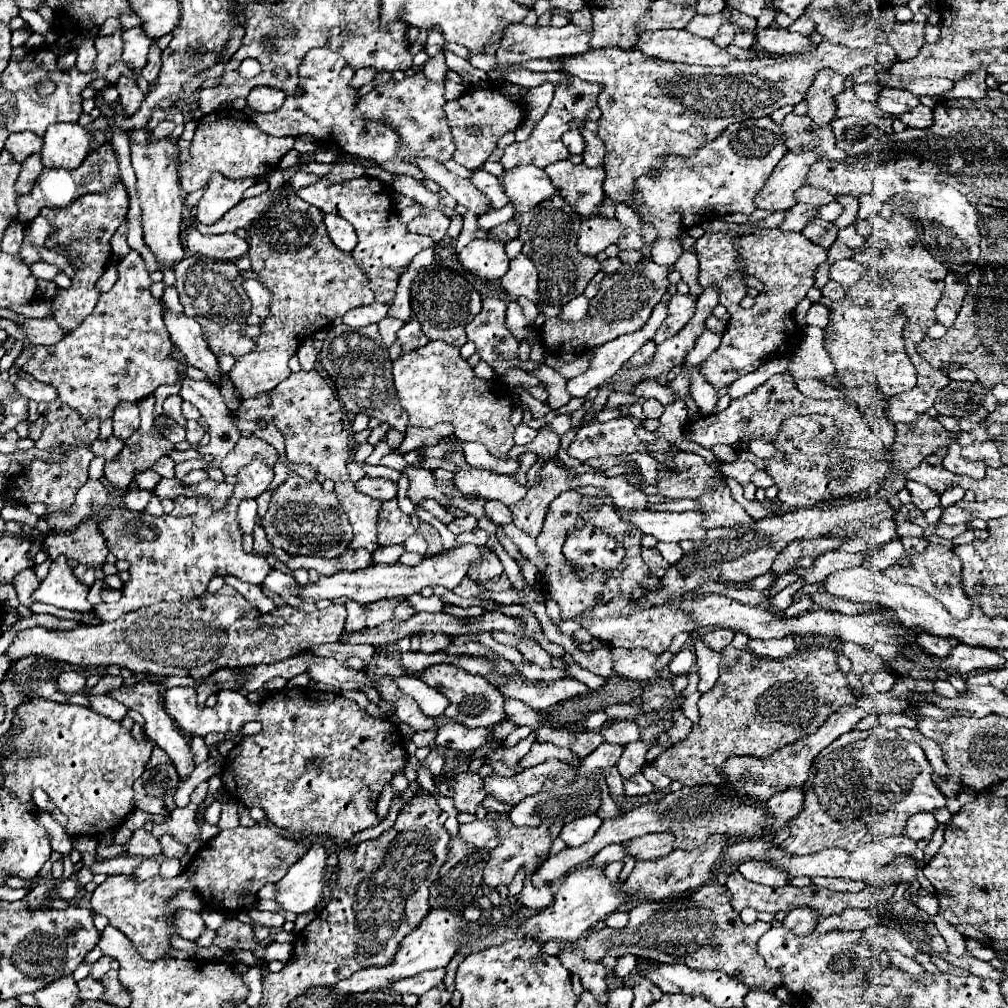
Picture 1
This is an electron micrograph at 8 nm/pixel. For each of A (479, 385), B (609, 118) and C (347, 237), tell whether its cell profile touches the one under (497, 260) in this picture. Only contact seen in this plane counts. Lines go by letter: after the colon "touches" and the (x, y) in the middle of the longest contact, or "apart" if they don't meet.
A: apart
B: apart
C: apart

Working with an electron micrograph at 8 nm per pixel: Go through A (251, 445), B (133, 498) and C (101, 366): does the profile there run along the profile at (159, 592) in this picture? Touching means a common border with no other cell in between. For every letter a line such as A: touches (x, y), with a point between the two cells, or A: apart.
A: touches (252, 459)
B: touches (134, 511)
C: apart

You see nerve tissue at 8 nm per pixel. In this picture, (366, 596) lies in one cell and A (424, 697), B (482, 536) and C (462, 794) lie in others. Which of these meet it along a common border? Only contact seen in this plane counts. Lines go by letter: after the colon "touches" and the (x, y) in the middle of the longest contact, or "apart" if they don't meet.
A: apart
B: touches (470, 544)
C: apart

